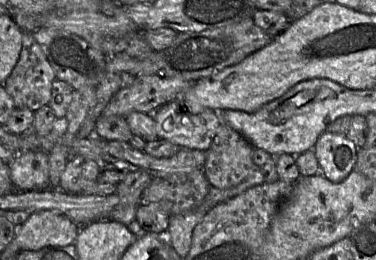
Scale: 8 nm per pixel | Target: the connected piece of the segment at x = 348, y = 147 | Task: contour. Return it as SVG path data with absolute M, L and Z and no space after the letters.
M328 130L318 137L313 147L321 174L333 183L344 181L354 170L358 149L346 135Z

